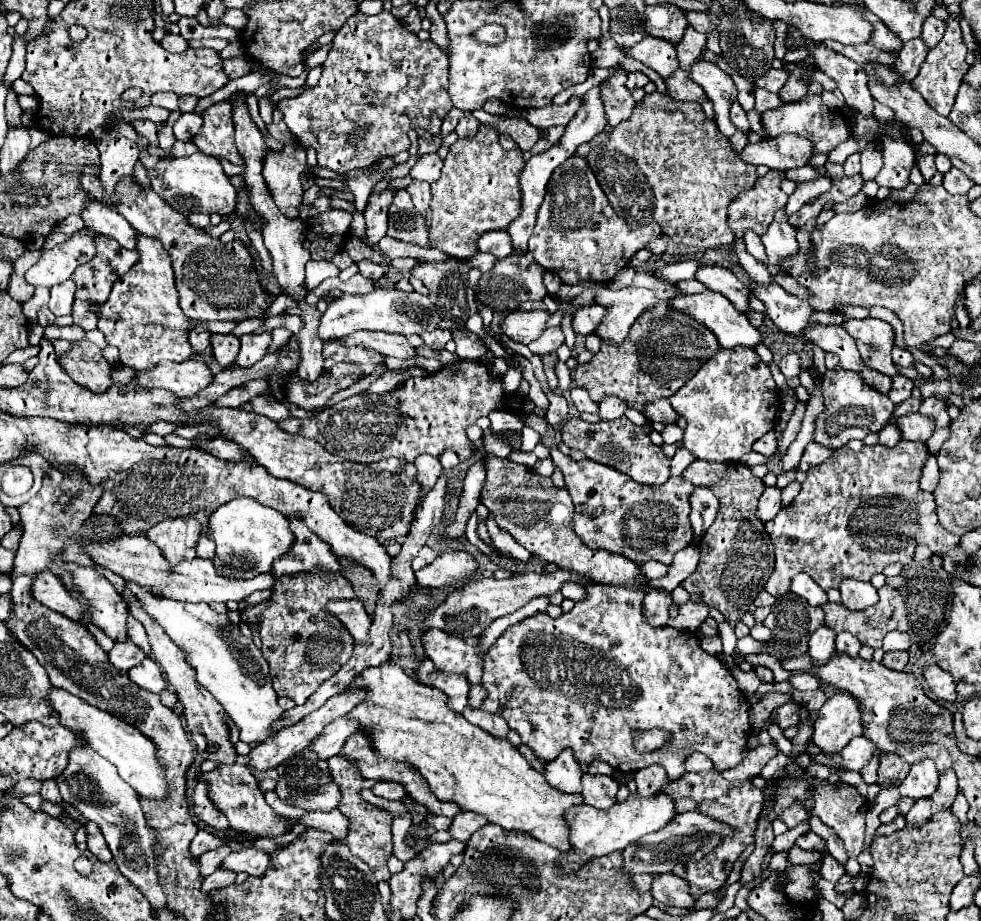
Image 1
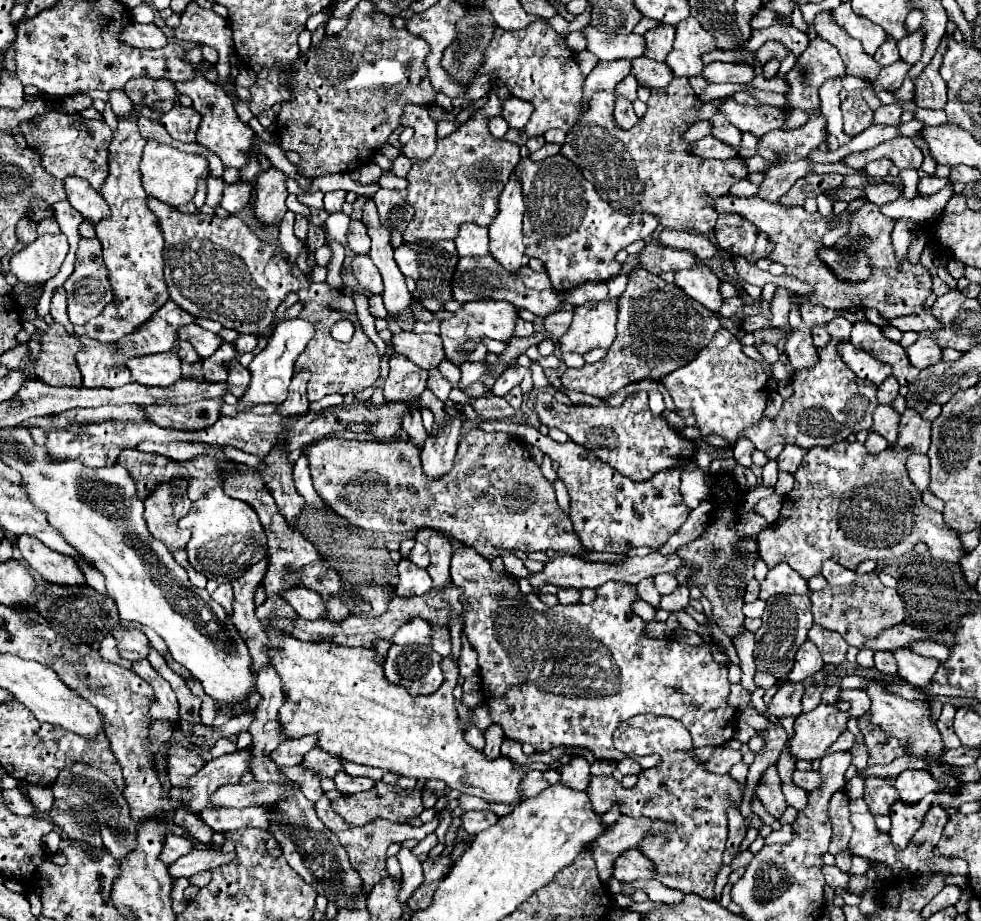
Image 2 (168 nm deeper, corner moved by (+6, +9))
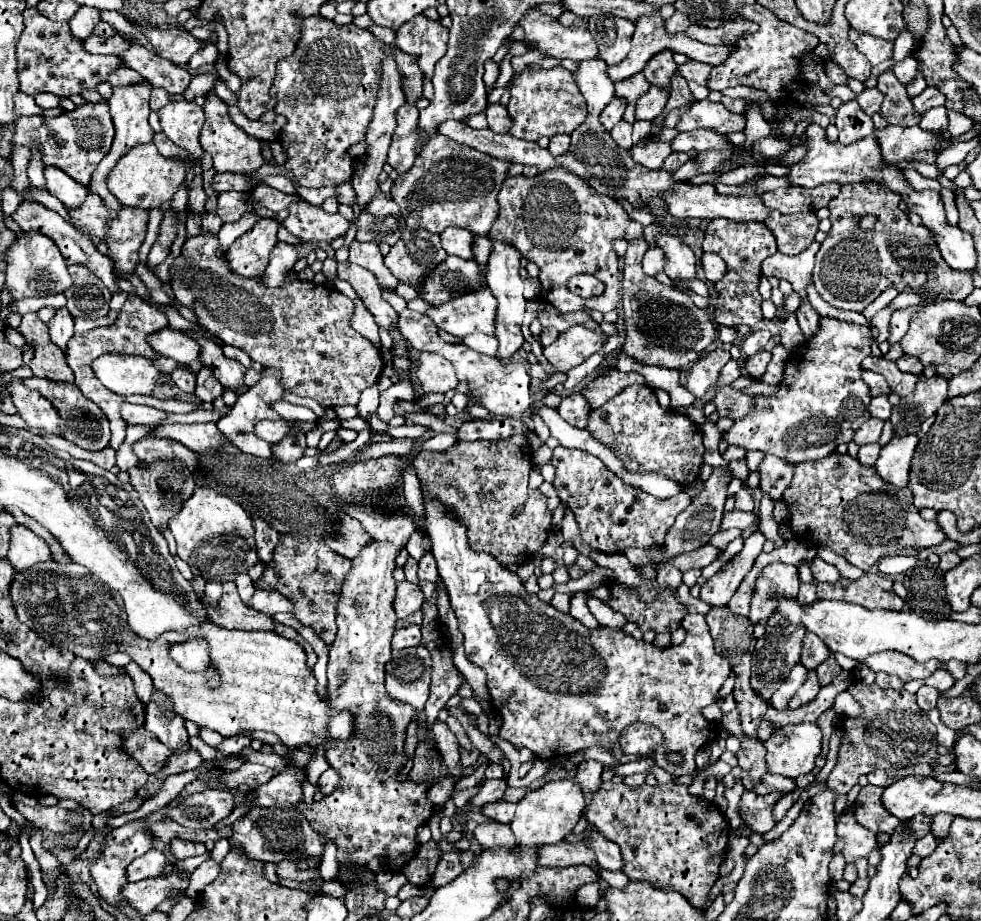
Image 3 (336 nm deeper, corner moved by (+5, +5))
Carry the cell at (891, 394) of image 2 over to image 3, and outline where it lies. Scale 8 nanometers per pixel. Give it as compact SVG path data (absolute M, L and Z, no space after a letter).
M877 396L871 400L869 404L869 412L873 418L881 418L881 420L887 420L891 416L891 402L887 396Z

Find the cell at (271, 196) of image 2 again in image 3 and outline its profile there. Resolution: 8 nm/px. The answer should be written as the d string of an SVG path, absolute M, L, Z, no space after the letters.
M265 216L257 220L257 224L239 236L227 250L227 260L231 270L243 276L259 276L267 262L277 240L279 222L275 218Z

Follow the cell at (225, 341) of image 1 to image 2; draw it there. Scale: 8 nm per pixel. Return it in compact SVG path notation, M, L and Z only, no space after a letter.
M196 324L180 326L178 340L190 342L202 360L208 358L208 356L212 356L220 348L220 344L222 344L222 340L220 340L218 334L214 334L210 330L204 330L204 328L196 326Z

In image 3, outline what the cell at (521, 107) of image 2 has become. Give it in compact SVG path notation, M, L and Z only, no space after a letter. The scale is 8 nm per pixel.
M500 103L489 104L487 108L487 122L489 122L489 128L497 134L505 134L511 126L513 126L513 120L509 118L509 112L505 106L501 106Z

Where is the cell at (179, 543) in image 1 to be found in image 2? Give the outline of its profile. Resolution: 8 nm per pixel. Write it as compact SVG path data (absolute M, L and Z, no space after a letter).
M172 478L170 482L158 484L144 500L148 530L152 530L152 536L164 542L172 552L182 550L188 542L188 530L178 528L178 520L188 514L192 506L186 488L186 478Z

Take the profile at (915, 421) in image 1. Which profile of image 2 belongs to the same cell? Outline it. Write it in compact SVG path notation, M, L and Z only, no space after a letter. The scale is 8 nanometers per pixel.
M878 406L874 412L874 422L872 422L872 432L884 436L888 444L896 442L896 430L898 430L898 420L900 414L894 412L892 406Z

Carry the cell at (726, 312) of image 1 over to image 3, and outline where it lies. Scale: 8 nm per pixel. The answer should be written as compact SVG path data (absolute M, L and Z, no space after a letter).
M659 234L657 236L657 246L661 246L667 254L667 266L665 266L665 274L673 280L673 284L683 290L689 292L689 288L685 284L681 284L679 280L691 282L697 278L697 260L693 250L683 244L679 238L669 236L669 234Z

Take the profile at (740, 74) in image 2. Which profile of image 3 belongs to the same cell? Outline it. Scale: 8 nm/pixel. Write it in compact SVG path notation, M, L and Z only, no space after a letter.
M687 62L687 64L683 64L683 66L679 66L677 68L677 72L683 76L683 78L687 78L687 80L693 80L693 82L697 82L697 84L701 84L701 86L707 86L707 80L709 80L709 70L711 70L713 66L705 66L703 62Z

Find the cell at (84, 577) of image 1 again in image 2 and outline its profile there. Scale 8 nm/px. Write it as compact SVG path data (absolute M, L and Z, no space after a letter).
M30 534L18 536L18 550L22 554L22 560L44 580L64 586L84 584L84 576L76 566L74 558L44 548L36 536Z

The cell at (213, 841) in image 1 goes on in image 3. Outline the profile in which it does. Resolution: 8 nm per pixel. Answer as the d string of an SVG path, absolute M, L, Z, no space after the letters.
M153 848L153 850L149 850L149 854L143 854L141 858L133 860L133 864L127 868L129 882L159 876L167 864L169 864L169 858L161 850Z

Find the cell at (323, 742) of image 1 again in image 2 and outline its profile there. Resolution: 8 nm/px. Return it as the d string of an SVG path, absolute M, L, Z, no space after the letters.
M296 738L296 742L282 742L274 752L270 752L270 760L276 762L276 766L294 766L300 764L300 758L308 750L312 750L316 744L316 738Z

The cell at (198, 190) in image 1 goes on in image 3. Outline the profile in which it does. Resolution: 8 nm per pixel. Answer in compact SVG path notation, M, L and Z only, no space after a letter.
M151 142L151 144L141 144L141 146L131 148L111 170L107 182L109 182L109 190L121 202L125 202L125 206L151 210L151 208L161 208L167 202L171 202L171 198L177 194L181 182L185 180L185 174L187 174L187 164L183 160L173 160L173 158L161 156L157 152L155 144Z

